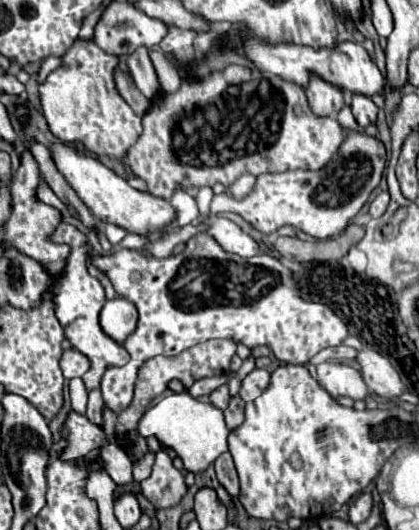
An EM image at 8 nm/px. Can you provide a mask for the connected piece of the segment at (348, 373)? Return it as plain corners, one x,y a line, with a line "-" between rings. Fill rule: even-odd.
323,362
317,366
317,380
333,398
349,396
353,400
365,400
369,396
361,372
349,364

